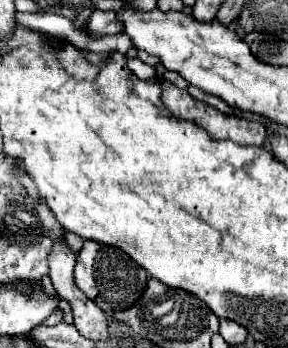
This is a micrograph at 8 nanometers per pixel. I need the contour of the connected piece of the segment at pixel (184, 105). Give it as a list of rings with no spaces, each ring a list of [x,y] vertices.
[[[160,79],[160,85],[162,85],[162,103],[164,107],[178,119],[188,119],[192,123],[196,123],[198,127],[202,127],[204,131],[208,131],[210,139],[214,141],[234,141],[238,145],[254,145],[254,147],[262,147],[266,143],[266,129],[262,123],[258,121],[246,121],[244,117],[238,117],[238,115],[226,115],[226,113],[220,113],[218,109],[202,103],[202,101],[196,101],[190,97],[190,93],[186,89],[178,89],[176,85],[172,85],[170,81],[166,79]]]

